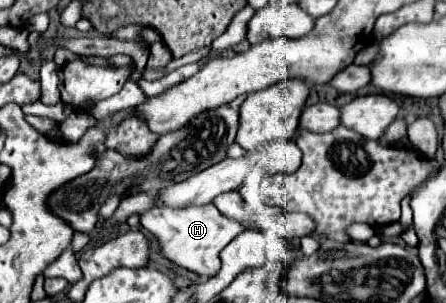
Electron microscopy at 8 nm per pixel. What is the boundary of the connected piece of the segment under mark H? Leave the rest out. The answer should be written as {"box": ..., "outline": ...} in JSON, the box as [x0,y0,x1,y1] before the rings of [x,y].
{"box":[141,203,243,277],"outline":[[[213,203],[187,209],[155,207],[141,215],[141,225],[159,239],[161,251],[167,259],[201,277],[213,277],[221,269],[219,253],[233,237],[243,231],[241,223],[225,217]]]}

